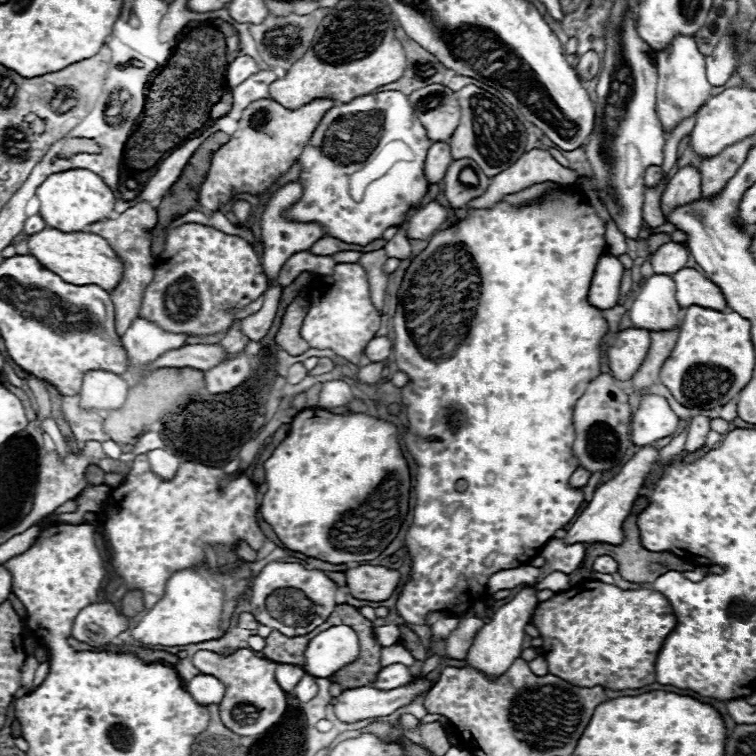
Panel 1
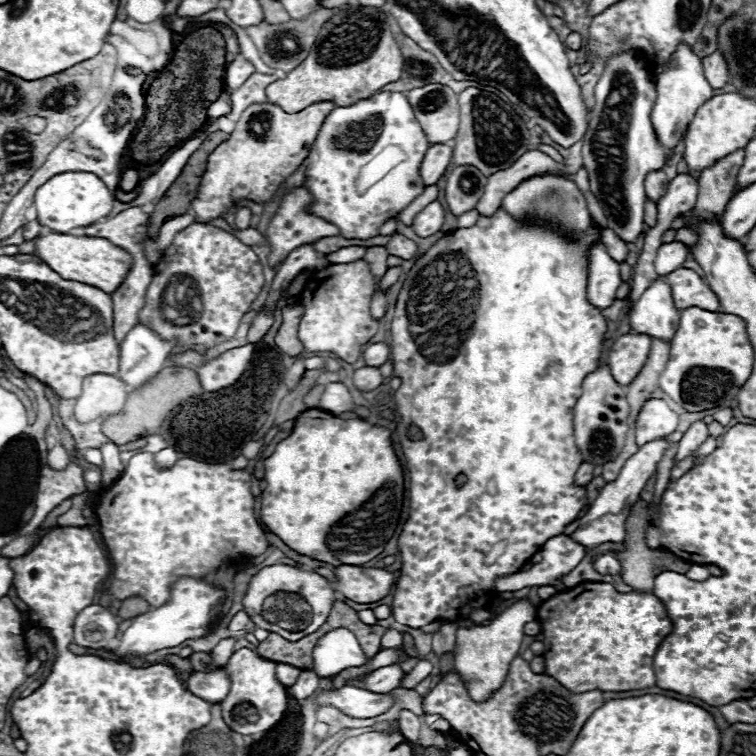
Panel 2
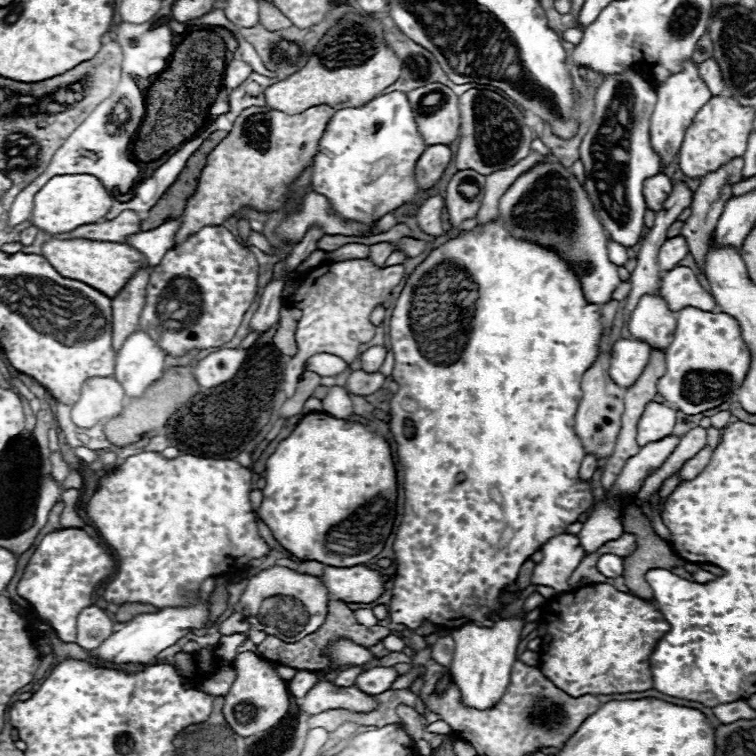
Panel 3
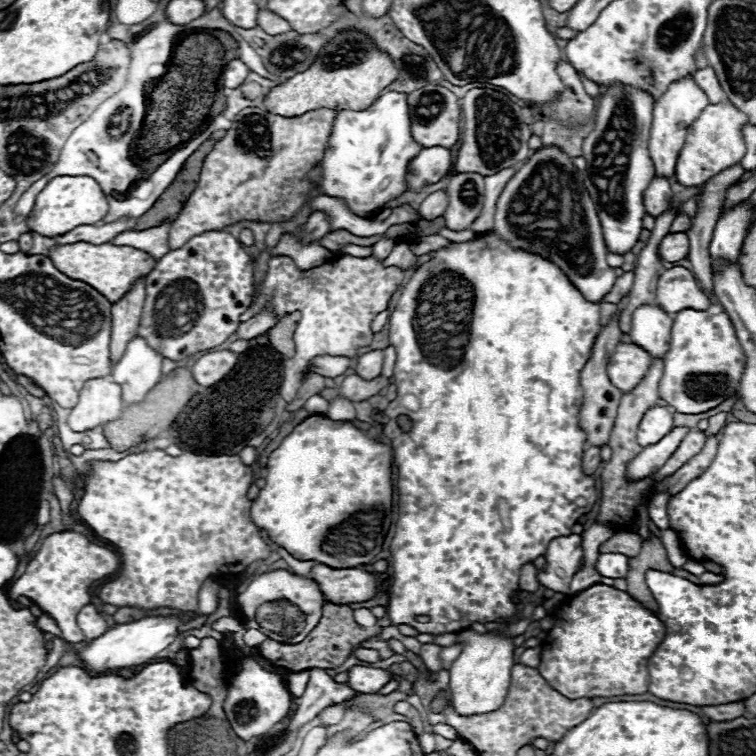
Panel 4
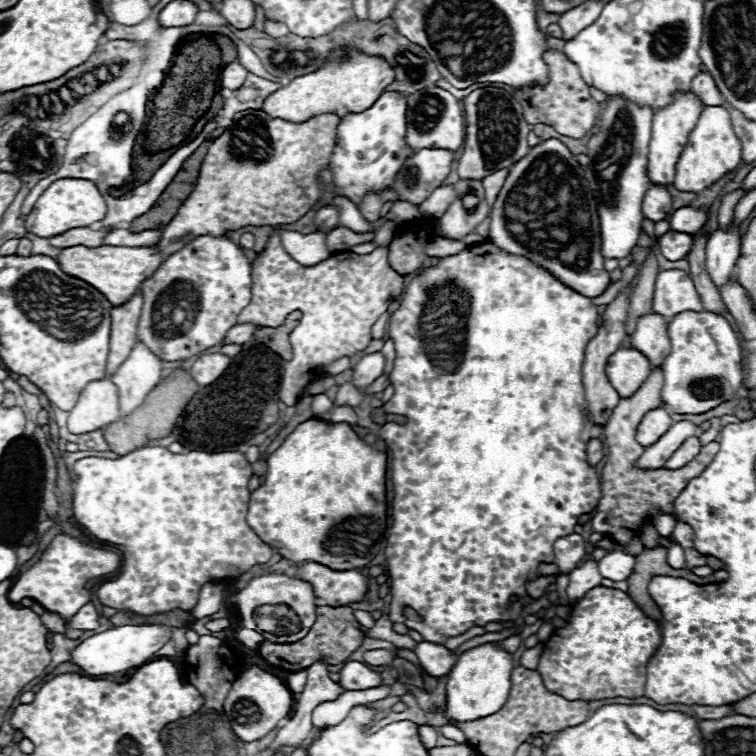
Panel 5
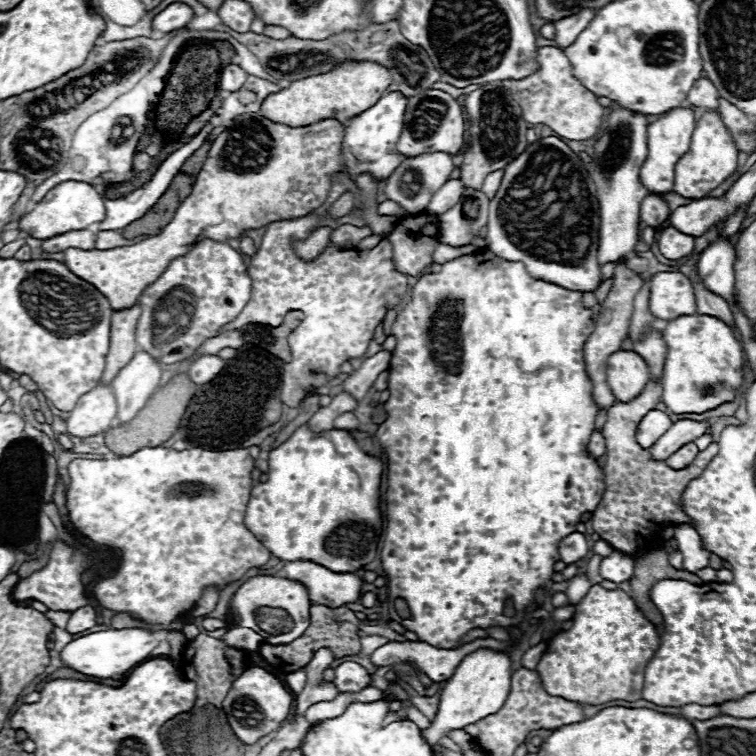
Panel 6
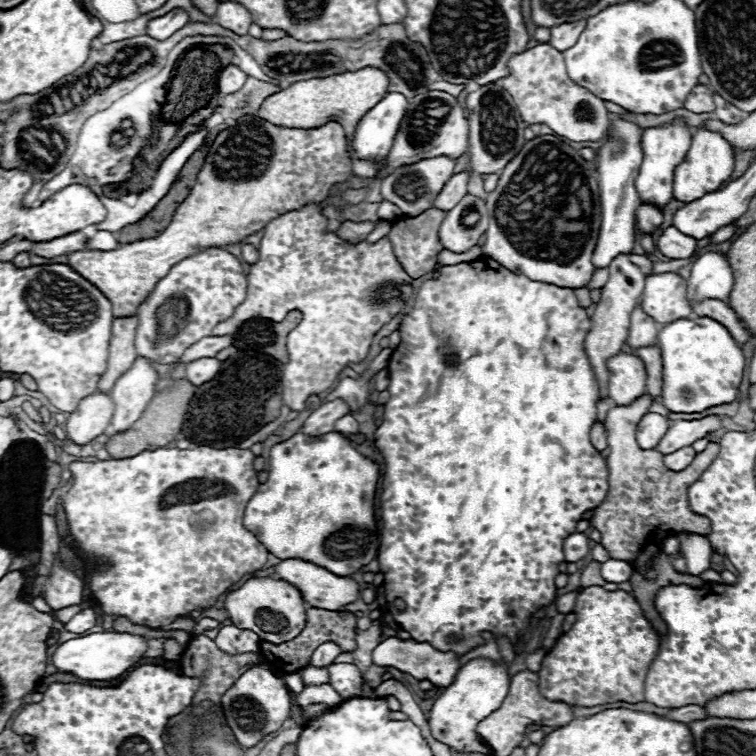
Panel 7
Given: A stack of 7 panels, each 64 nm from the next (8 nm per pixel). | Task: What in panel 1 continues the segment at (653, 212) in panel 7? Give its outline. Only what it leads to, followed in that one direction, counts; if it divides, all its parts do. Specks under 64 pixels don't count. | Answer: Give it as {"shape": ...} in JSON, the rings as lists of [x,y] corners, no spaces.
{"shape":[[[650,166],[644,174],[644,182],[646,182],[646,188],[654,188],[660,184],[660,180],[664,178],[664,172],[660,166]]]}

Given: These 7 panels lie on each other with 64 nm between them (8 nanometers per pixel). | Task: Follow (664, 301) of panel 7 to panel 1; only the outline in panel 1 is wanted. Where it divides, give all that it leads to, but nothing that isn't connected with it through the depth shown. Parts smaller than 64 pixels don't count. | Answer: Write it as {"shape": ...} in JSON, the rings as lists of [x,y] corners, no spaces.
{"shape":[[[682,268],[672,274],[672,280],[676,284],[676,300],[680,308],[698,304],[702,308],[718,308],[718,312],[726,310],[726,300],[720,288],[698,270]]]}

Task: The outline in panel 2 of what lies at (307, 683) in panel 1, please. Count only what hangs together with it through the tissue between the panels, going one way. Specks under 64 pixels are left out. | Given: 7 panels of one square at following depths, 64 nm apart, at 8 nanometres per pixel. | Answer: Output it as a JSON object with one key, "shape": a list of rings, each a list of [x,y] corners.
{"shape":[[[306,670],[306,672],[300,672],[298,680],[288,688],[288,692],[296,700],[304,700],[304,698],[308,698],[308,696],[312,696],[316,692],[318,682],[320,682],[320,676],[316,676],[312,670]]]}

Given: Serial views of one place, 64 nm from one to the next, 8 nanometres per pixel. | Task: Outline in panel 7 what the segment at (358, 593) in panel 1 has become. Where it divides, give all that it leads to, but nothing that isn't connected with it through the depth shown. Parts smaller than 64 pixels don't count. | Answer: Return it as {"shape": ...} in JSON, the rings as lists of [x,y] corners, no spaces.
{"shape":[[[282,560],[274,566],[274,574],[294,584],[312,608],[339,610],[358,598],[358,584],[350,576],[336,576],[312,562]]]}

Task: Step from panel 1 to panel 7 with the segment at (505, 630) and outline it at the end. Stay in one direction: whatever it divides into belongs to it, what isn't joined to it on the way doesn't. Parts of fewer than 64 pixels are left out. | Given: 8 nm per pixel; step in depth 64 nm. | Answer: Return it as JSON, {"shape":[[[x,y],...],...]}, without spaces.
{"shape":[[[484,658],[470,660],[466,666],[458,670],[456,680],[448,688],[444,688],[444,692],[436,700],[436,708],[430,710],[428,724],[432,736],[438,742],[454,748],[456,752],[488,754],[490,746],[486,746],[486,742],[474,732],[474,728],[480,720],[484,720],[502,704],[502,700],[508,694],[508,686],[510,686],[510,676],[504,664],[492,664],[490,660]]]}

